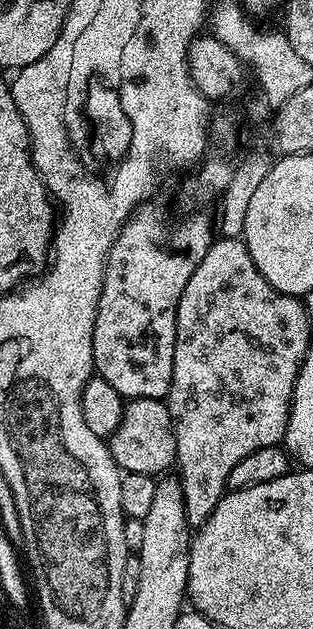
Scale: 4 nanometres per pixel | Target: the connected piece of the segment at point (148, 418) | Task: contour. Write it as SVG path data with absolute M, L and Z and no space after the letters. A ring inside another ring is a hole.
M136 399L126 405L124 418L117 430L108 437L110 453L118 467L125 473L158 476L175 465L178 451L171 422L171 414L163 399Z

